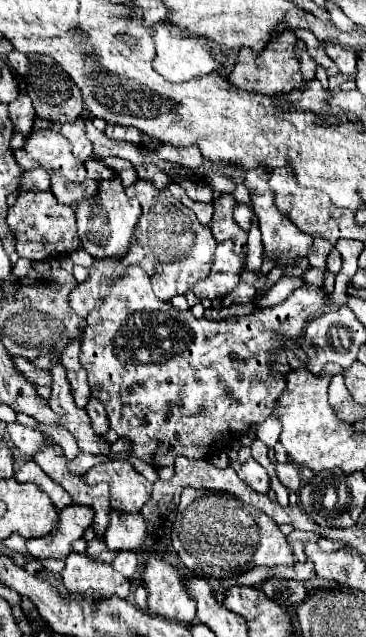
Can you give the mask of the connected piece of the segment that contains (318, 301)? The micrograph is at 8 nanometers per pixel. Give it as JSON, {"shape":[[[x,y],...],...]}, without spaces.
{"shape":[[[128,266],[124,270],[124,274],[118,276],[118,282],[110,288],[110,294],[106,294],[106,298],[102,298],[102,302],[98,302],[98,306],[86,318],[88,324],[86,324],[86,332],[84,332],[84,338],[82,338],[80,362],[82,362],[82,366],[88,372],[88,384],[90,384],[92,396],[98,398],[104,404],[104,408],[106,408],[106,414],[108,414],[108,420],[110,420],[110,428],[120,438],[132,440],[132,444],[134,444],[134,448],[130,452],[132,456],[138,456],[140,460],[148,462],[150,466],[170,466],[178,456],[212,458],[214,454],[222,452],[224,448],[228,448],[238,438],[234,434],[240,434],[246,426],[260,424],[260,422],[264,422],[270,416],[270,412],[274,410],[274,402],[278,400],[278,394],[282,394],[282,390],[286,388],[282,374],[272,370],[272,362],[276,362],[272,352],[280,350],[288,338],[300,338],[302,328],[312,318],[316,318],[320,314],[320,310],[324,308],[324,302],[326,302],[326,298],[322,294],[322,290],[318,290],[314,286],[302,286],[302,288],[296,288],[280,304],[270,306],[270,308],[260,308],[260,310],[256,310],[252,314],[246,314],[246,316],[226,318],[226,320],[208,320],[208,318],[200,318],[198,320],[198,318],[194,318],[194,314],[190,310],[180,312],[170,302],[158,302],[158,298],[152,292],[148,274],[140,266]]]}

